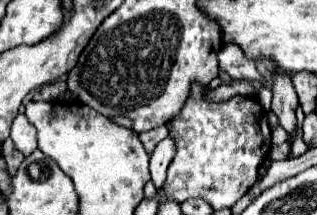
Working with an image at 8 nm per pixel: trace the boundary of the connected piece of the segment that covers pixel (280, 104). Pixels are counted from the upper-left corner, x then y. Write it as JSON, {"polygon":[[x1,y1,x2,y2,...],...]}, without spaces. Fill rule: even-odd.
{"polygon":[[277,72,273,74,273,102,271,102,271,110,277,114,279,118,279,124,289,132,289,134,295,134,295,126,297,126,297,120,295,120,295,108,297,108,297,94,295,94,295,88,291,84,291,78,283,72]]}

